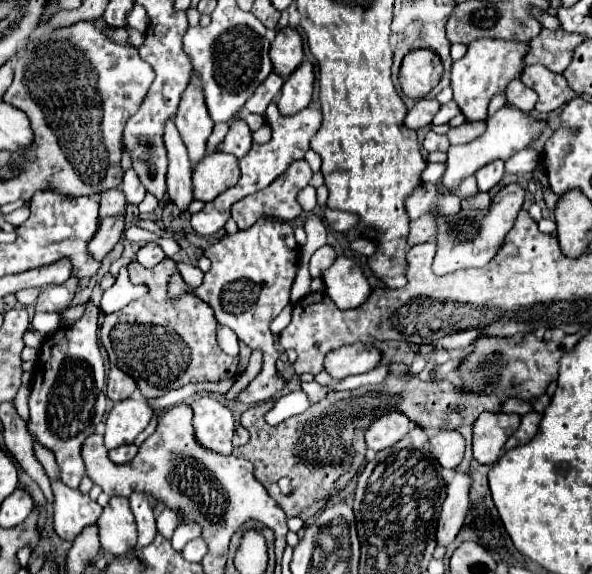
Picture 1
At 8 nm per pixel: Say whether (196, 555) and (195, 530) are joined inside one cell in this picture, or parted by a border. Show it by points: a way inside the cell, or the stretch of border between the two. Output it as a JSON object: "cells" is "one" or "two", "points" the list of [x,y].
{"cells":"two","points":[[181,552],[183,550],[183,547],[185,547],[185,545],[189,541],[192,541],[193,539],[199,538],[201,536]]}

